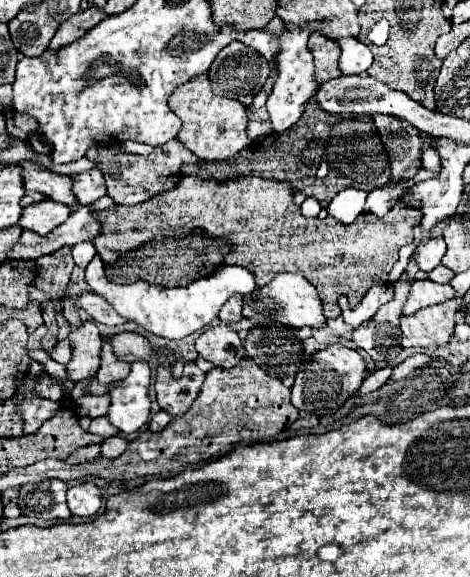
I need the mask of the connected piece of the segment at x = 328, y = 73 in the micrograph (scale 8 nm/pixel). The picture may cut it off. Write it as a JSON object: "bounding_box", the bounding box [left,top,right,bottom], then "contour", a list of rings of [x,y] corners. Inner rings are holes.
{"bounding_box":[309,32,341,82],"contour":[[[313,32],[309,36],[309,52],[313,54],[313,64],[315,64],[315,80],[325,82],[331,78],[341,76],[341,72],[337,70],[337,60],[341,54],[341,48],[337,46],[337,42],[333,42],[331,38],[321,38],[317,32]]]}

